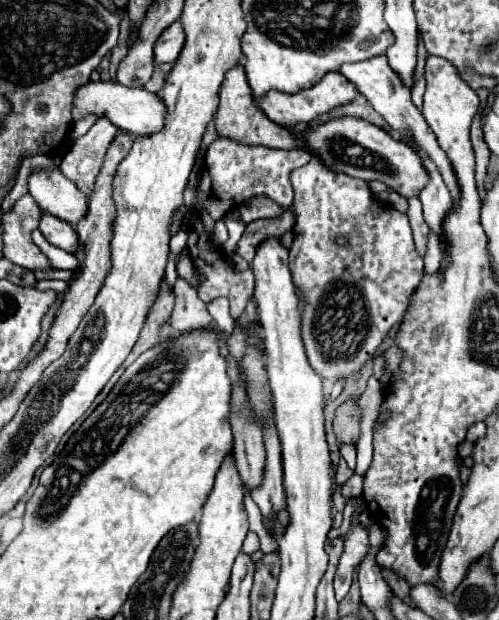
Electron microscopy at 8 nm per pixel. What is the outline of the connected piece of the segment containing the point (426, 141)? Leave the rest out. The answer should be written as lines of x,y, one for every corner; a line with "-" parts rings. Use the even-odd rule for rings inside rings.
377,56
373,60
355,62
355,64
343,64
341,66
341,74
357,86
357,90
371,102
371,106
387,120
387,124
395,132
399,132
399,136
401,136
401,140
405,144
423,150
435,162
435,166
439,168
439,172
441,172
441,176
445,180
445,186
451,192
451,198
457,202
459,196
461,196
461,190
459,190
459,182
457,182
455,170
453,170
447,154
437,144
437,138
433,136
433,130
427,126
423,114
413,106
413,102
411,102
411,90
403,84
403,80
397,76
397,72
393,72
393,68
389,66
387,56

